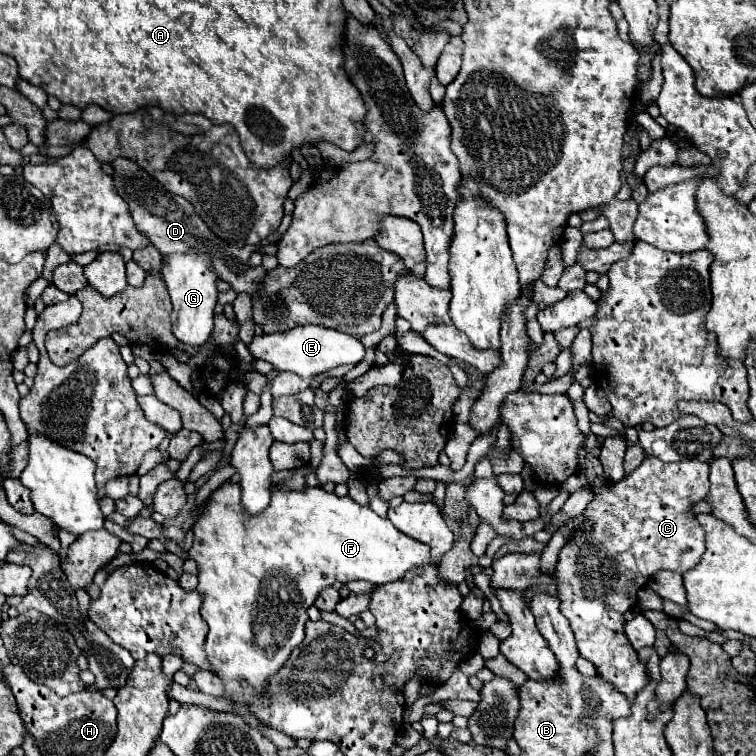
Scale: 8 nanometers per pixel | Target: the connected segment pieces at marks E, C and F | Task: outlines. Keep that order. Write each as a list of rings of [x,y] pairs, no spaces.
[[[302,325],[284,333],[254,335],[252,343],[248,345],[248,351],[254,359],[268,361],[276,371],[290,371],[300,375],[302,379],[320,375],[340,365],[358,365],[364,357],[362,341],[354,339],[352,335],[344,335],[340,331],[324,329],[318,325]]]
[[[650,457],[650,463],[642,463],[642,467],[632,471],[622,481],[606,483],[602,487],[602,493],[596,495],[584,511],[584,517],[596,523],[594,531],[588,535],[576,535],[560,551],[556,565],[558,597],[562,601],[560,609],[574,631],[576,647],[580,655],[596,667],[598,675],[604,677],[604,681],[616,691],[624,693],[630,703],[636,699],[636,693],[648,685],[650,675],[638,661],[636,651],[628,645],[628,637],[624,635],[624,613],[638,603],[638,589],[642,589],[656,571],[670,569],[676,573],[686,573],[698,565],[704,553],[704,531],[690,509],[692,503],[708,495],[708,469],[708,463],[696,459],[662,463],[660,459]]]
[[[226,481],[222,483],[210,497],[208,497],[208,503],[202,507],[202,513],[198,517],[198,521],[194,523],[194,543],[188,551],[188,559],[196,561],[198,565],[198,587],[196,591],[200,593],[202,597],[202,617],[204,621],[208,623],[210,631],[208,631],[208,641],[206,641],[206,653],[208,653],[208,661],[210,665],[214,667],[214,673],[224,679],[224,685],[228,689],[228,699],[232,701],[242,701],[246,707],[248,703],[244,701],[244,693],[242,693],[242,687],[238,683],[238,679],[242,681],[248,681],[248,685],[254,685],[256,689],[256,695],[252,701],[256,701],[258,705],[268,705],[268,695],[266,695],[266,679],[276,673],[280,669],[280,665],[284,665],[284,661],[290,657],[292,649],[304,639],[304,623],[308,621],[308,615],[306,615],[306,609],[314,603],[316,595],[320,589],[324,587],[330,587],[334,585],[336,581],[338,583],[348,583],[348,581],[354,581],[354,579],[364,579],[364,581],[370,581],[372,585],[382,585],[382,583],[388,583],[388,581],[396,581],[400,577],[404,577],[404,573],[412,567],[422,567],[422,565],[430,565],[428,561],[428,545],[420,543],[420,541],[412,541],[410,537],[406,537],[404,533],[400,533],[388,519],[382,519],[378,517],[370,507],[362,507],[358,505],[352,497],[338,497],[336,493],[328,493],[324,491],[322,487],[316,487],[316,489],[310,489],[310,487],[304,487],[300,491],[294,491],[294,489],[286,489],[286,487],[280,487],[280,485],[272,485],[270,489],[272,493],[272,501],[270,505],[262,511],[262,513],[248,513],[244,511],[242,503],[240,503],[240,485],[238,483],[232,483],[232,481]]]

